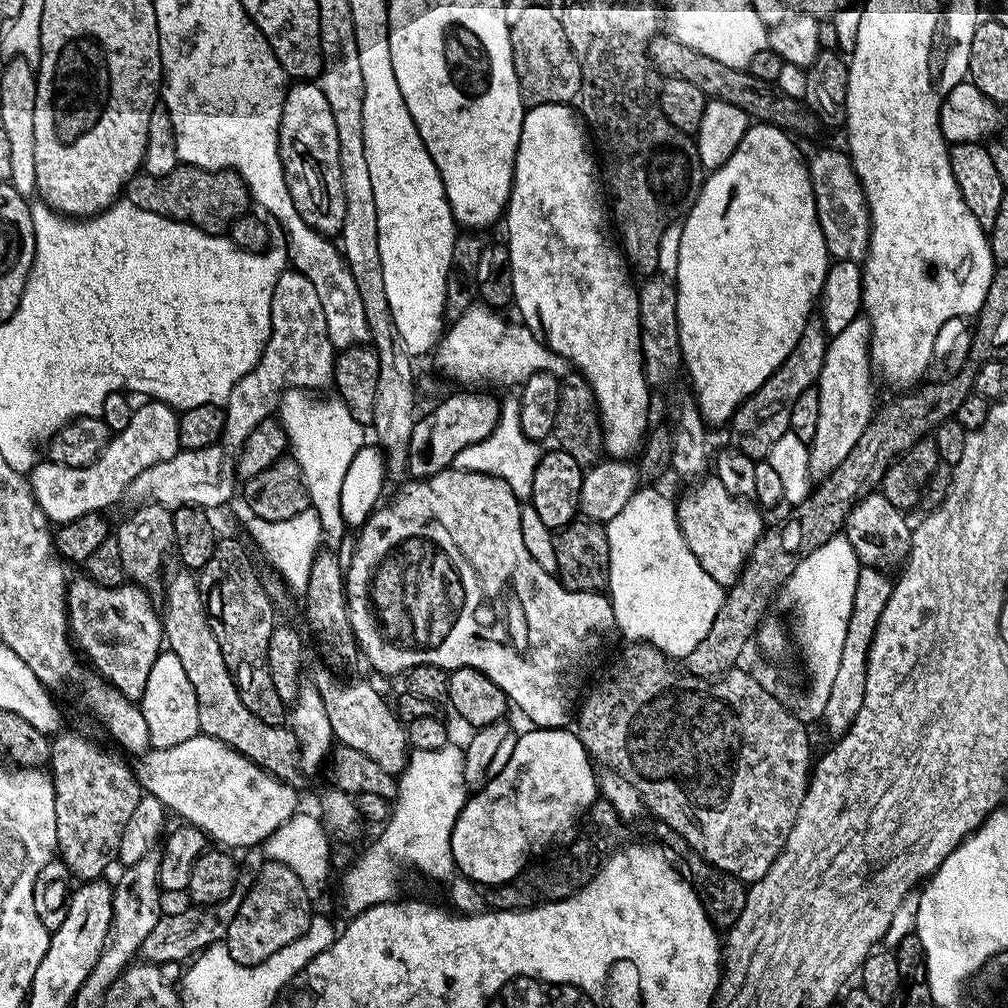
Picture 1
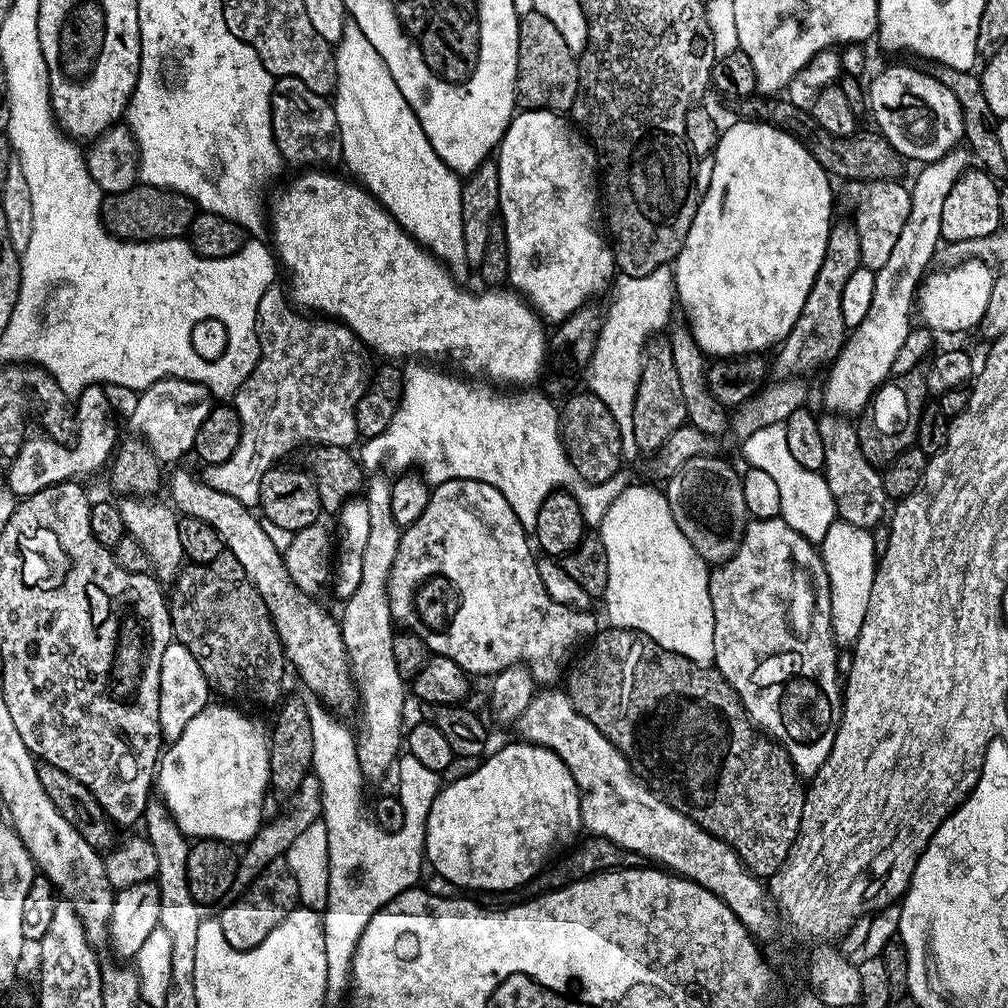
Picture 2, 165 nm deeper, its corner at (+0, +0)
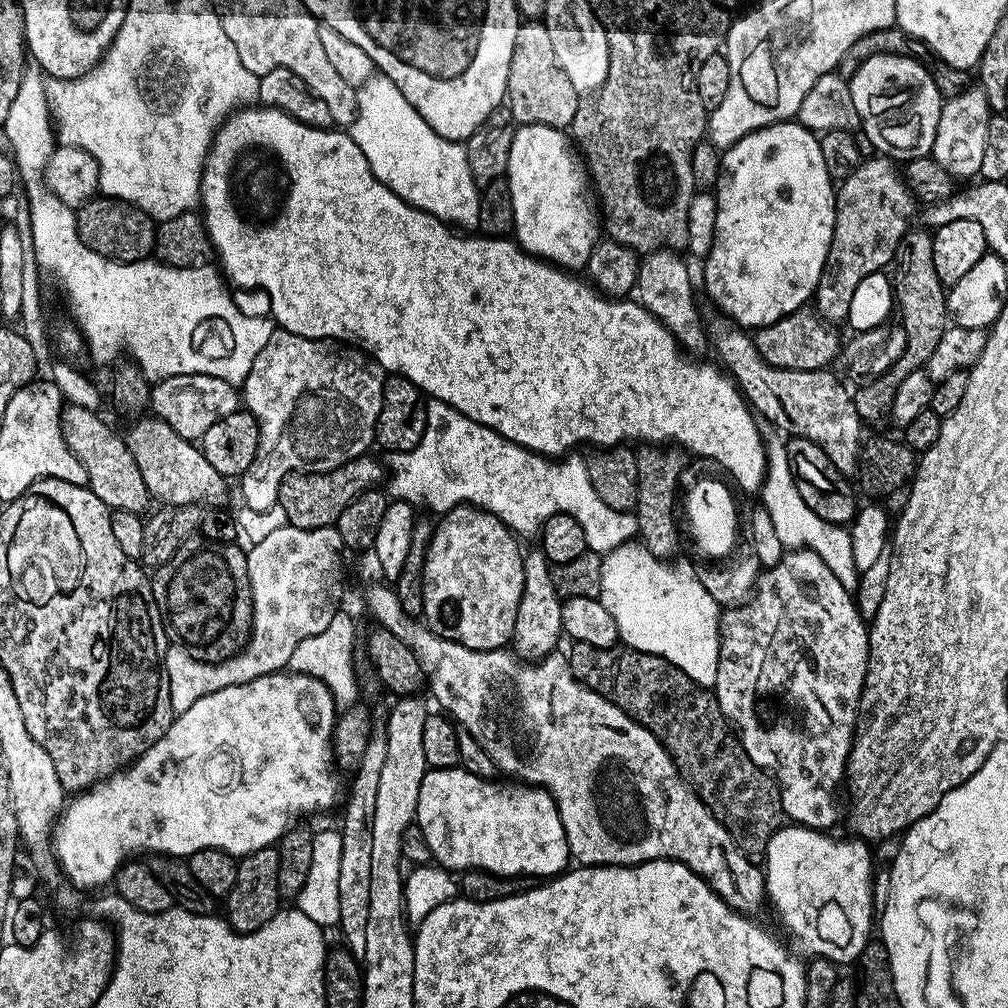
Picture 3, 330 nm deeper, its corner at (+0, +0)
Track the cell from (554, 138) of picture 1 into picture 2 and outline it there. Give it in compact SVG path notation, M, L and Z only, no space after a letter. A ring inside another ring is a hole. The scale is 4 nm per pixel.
M530 108L517 111L513 115L511 122L508 124L508 129L504 131L504 136L500 139L498 163L500 166L500 210L498 216L503 223L506 242L508 243L507 283L519 292L545 321L559 322L566 320L570 314L574 314L574 310L578 310L581 306L596 298L596 295L604 287L607 289L614 276L613 249L610 247L605 233L601 229L601 233L596 229L596 200L598 204L598 157L596 150L577 131L571 119L565 118L559 112L547 112L545 108Z

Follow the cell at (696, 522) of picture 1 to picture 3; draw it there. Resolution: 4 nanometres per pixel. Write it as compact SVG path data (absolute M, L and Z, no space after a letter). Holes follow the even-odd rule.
M798 548L795 550L785 551L784 555L780 557L780 561L772 568L764 568L760 575L756 577L756 587L750 597L750 599L734 608L729 608L721 615L720 618L720 661L718 662L718 674L716 675L716 683L714 685L714 695L718 706L722 710L722 714L728 720L729 724L732 725L739 741L740 745L746 750L746 754L751 758L754 763L760 768L764 769L765 772L771 774L780 790L780 806L783 815L787 817L791 823L801 825L805 828L814 828L817 830L832 830L832 827L836 823L841 823L842 820L842 808L840 812L840 804L836 801L836 791L841 791L842 785L846 780L846 769L848 766L848 752L852 748L852 736L856 733L856 717L860 711L860 696L864 693L864 679L866 678L866 670L868 669L868 630L869 625L866 620L860 617L860 612L856 609L856 604L852 601L853 593L842 584L834 576L833 571L830 570L829 566L826 566L825 562L818 556L818 554L812 552L808 548Z

